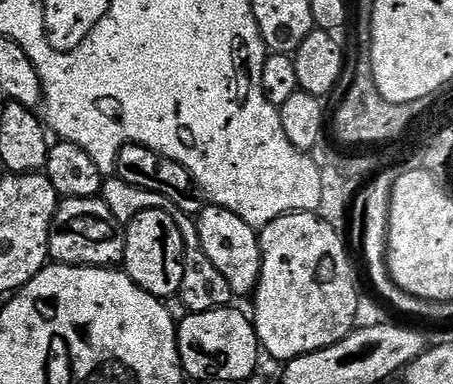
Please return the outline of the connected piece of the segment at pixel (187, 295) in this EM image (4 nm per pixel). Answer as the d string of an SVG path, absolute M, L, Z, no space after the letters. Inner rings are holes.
M117 177L107 178L103 182L100 198L104 201L104 205L108 205L108 209L112 209L115 212L120 207L118 199L134 199L134 207L139 211L164 210L170 212L177 228L180 229L180 236L183 238L185 247L185 255L183 257L184 275L177 295L180 297L180 301L184 301L184 305L188 305L191 313L208 313L212 309L228 307L235 302L236 297L232 293L232 285L228 285L228 280L220 274L220 269L216 269L216 265L212 265L212 261L208 261L208 256L205 255L204 249L200 249L198 225L191 216L185 215L180 209L171 207L170 202L160 193L152 193L148 189L140 189L137 185L128 185L128 181Z

